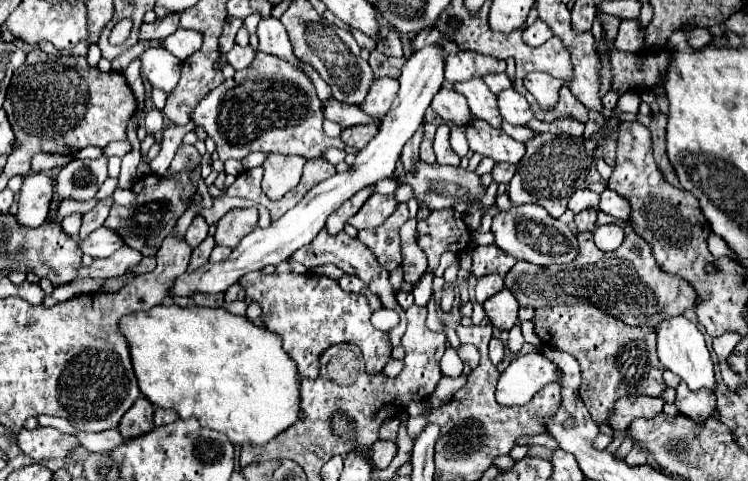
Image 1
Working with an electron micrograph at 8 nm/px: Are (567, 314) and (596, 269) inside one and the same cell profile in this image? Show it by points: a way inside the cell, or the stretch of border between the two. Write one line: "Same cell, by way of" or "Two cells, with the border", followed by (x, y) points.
Two cells, with the border (536, 310), (545, 306), (589, 303), (601, 309), (604, 313), (617, 317), (628, 325), (649, 325), (654, 327)

